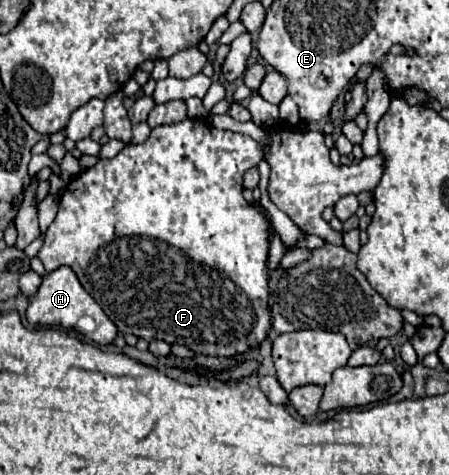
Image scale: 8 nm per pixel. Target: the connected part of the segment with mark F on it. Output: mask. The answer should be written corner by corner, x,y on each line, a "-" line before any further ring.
184,118
174,124
156,126
150,138
144,144
126,144
116,158
98,160
96,166
84,170
78,178
74,178
66,192
60,198
60,208
56,220
48,226
44,246
38,252
46,272
52,272
60,266
70,266
84,290
100,304
104,314
116,324
118,332
134,334
144,340
160,340
168,344
184,344
192,352
202,352
210,356
238,356
246,350
258,346
268,330
270,330
270,308
268,308
268,238
272,232
268,214
258,204
248,204
242,196
242,176
246,170
258,166
262,160
262,150
256,140
246,134
236,134
228,130
216,130
212,124
204,120

